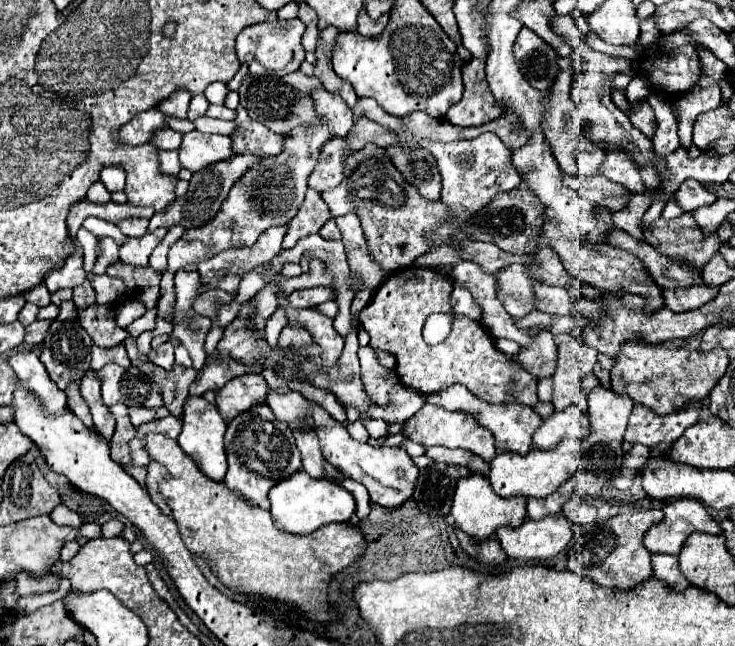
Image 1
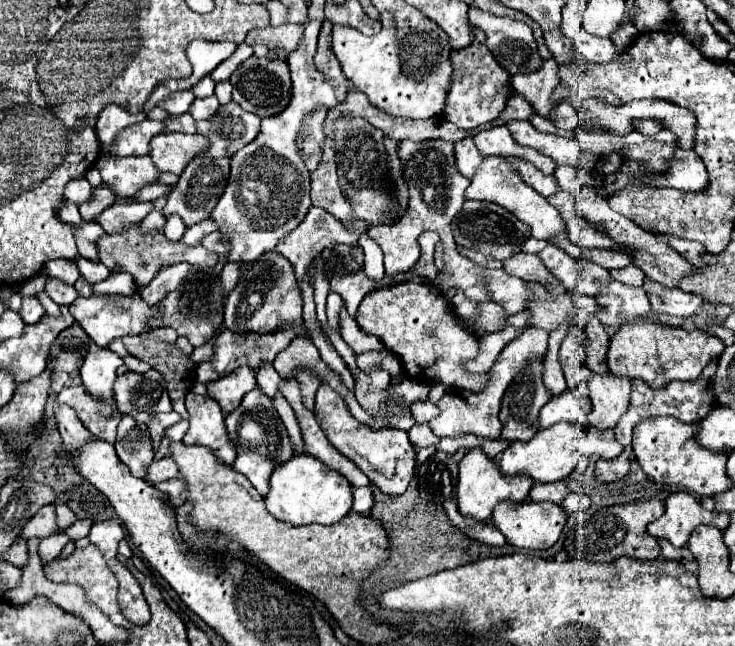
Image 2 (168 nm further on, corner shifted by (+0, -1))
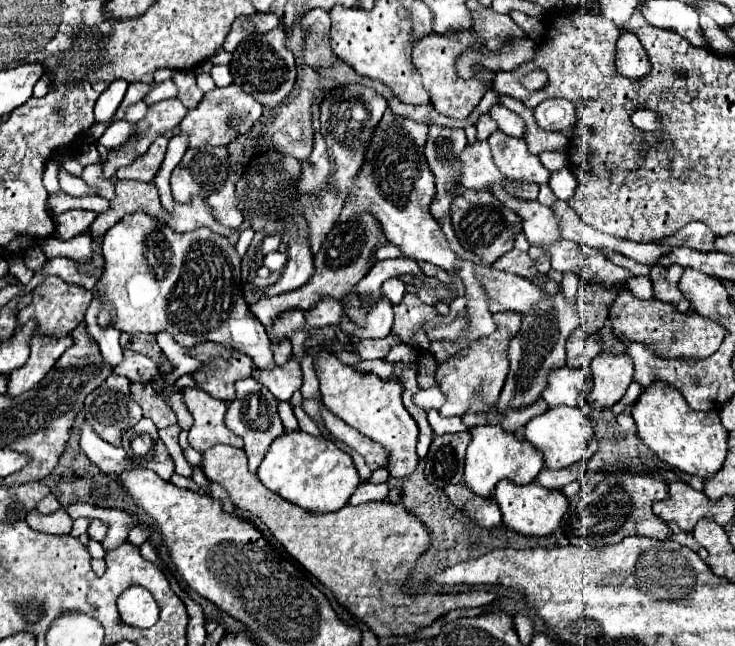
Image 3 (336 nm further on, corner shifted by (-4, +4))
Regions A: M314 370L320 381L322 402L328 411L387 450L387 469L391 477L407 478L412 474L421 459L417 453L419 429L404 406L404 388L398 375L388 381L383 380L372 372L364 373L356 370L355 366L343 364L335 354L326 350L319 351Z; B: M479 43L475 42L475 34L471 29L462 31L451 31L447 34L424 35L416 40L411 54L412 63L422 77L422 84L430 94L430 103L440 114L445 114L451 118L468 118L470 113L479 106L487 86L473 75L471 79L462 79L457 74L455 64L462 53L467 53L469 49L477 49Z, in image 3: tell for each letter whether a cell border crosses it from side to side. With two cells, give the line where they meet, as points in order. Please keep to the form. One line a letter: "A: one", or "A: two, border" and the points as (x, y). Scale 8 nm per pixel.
A: one
B: one

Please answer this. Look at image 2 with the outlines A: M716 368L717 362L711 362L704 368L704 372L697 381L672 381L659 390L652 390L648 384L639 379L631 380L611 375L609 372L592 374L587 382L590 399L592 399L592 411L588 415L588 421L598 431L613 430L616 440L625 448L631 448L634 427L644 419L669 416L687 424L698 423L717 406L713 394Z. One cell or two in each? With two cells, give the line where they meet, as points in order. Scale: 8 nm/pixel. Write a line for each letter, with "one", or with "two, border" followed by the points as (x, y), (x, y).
A: two, border (633, 380), (631, 382), (627, 409), (612, 429)

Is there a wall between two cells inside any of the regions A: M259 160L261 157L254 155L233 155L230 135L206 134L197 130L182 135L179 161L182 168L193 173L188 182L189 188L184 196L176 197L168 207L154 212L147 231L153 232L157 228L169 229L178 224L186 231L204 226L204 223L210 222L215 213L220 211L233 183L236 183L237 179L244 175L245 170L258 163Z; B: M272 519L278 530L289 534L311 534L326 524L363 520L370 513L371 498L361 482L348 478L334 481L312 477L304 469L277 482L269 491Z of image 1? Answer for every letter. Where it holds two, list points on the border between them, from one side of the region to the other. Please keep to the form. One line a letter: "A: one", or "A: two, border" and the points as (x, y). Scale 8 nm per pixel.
A: two, border (233, 156), (209, 163), (193, 173)
B: two, border (338, 481), (353, 498), (355, 503), (354, 517)

